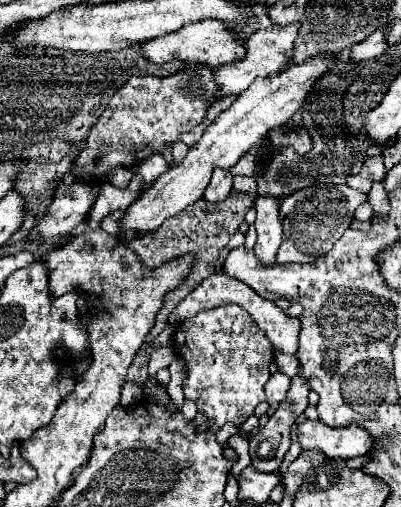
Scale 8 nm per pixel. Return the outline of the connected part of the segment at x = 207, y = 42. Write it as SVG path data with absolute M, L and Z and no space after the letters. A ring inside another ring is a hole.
M201 20L195 24L183 24L177 32L157 36L139 46L141 46L141 54L153 64L183 60L183 62L199 62L209 68L215 68L245 56L245 48L241 46L241 40L235 40L235 32L231 32L221 20Z

